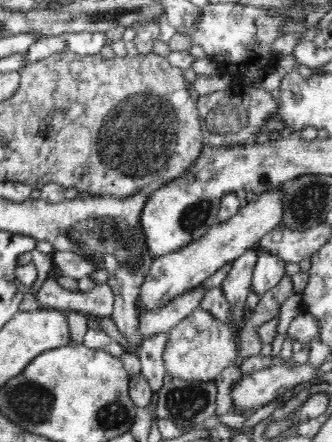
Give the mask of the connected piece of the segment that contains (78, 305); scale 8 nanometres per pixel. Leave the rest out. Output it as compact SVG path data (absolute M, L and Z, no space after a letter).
M48 277L35 294L40 307L78 311L88 316L109 316L114 308L114 293L107 284L96 284L87 292L63 288L60 281Z

